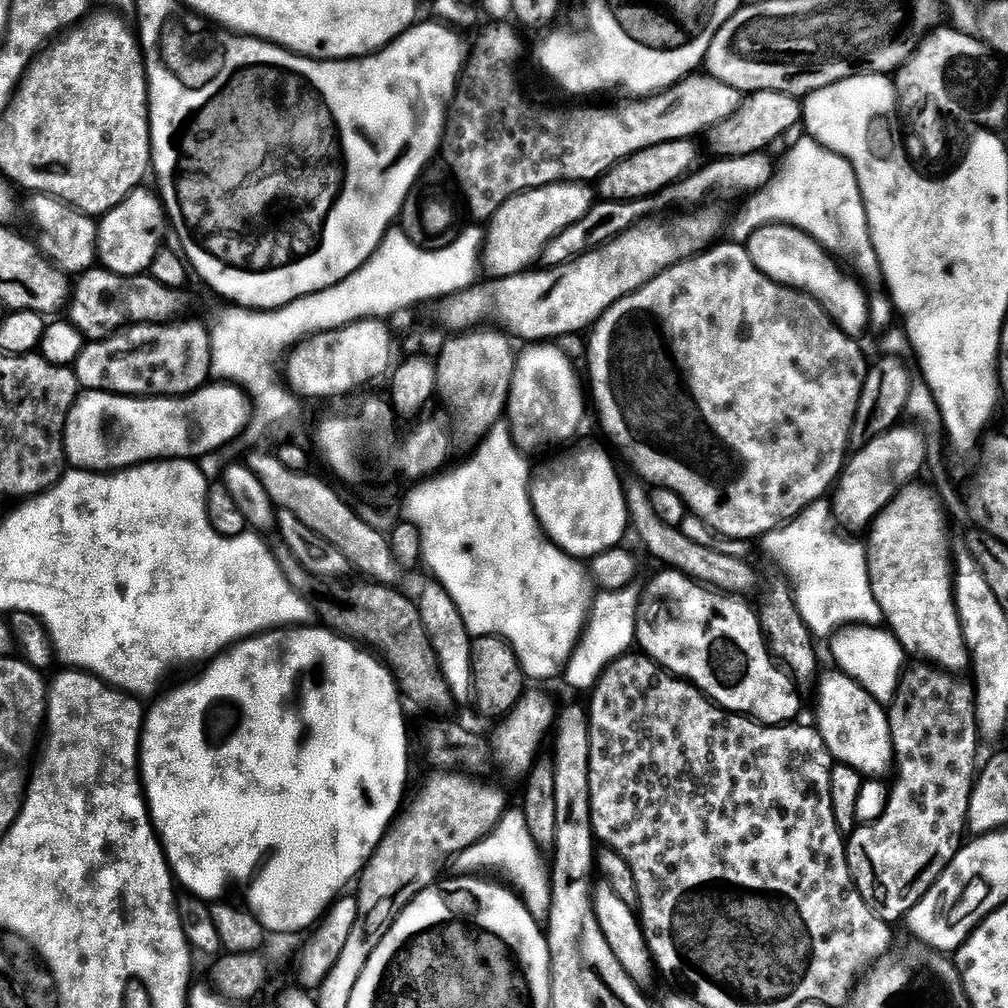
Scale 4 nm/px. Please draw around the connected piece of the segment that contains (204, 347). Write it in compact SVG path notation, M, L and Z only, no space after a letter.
M173 322L170 324L133 324L117 332L115 336L110 336L106 340L97 340L95 342L85 343L84 349L81 351L74 363L74 371L76 377L80 380L80 387L84 390L93 392L115 392L118 396L143 396L151 398L153 396L188 396L191 392L205 387L209 383L212 376L212 337L209 329L203 328L200 324L184 324L188 322Z

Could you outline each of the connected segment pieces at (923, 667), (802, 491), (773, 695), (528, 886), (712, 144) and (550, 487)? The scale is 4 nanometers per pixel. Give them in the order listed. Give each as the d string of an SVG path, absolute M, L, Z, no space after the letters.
M916 662L916 665L905 667L900 684L896 687L896 695L892 697L887 705L888 725L890 726L890 734L892 735L892 750L894 753L895 771L900 771L896 776L896 785L891 785L888 793L888 805L882 814L882 818L878 818L878 822L873 824L859 825L847 837L846 847L848 849L848 865L850 866L850 874L852 880L856 883L858 894L862 894L862 898L866 902L866 906L870 906L870 910L874 910L874 914L878 914L878 918L895 922L895 920L903 921L907 917L909 910L916 905L924 895L930 890L930 886L934 886L934 882L946 870L946 866L950 863L957 852L962 847L962 839L960 835L965 835L966 821L968 819L968 803L972 797L972 785L974 777L978 772L978 763L976 764L976 751L982 745L981 737L978 735L976 727L976 702L974 692L971 687L968 688L964 684L959 684L957 677L953 673L933 666L928 662Z
M735 242L717 243L690 260L667 268L636 292L623 296L610 306L596 321L588 340L588 376L592 379L590 396L600 400L608 396L608 404L616 416L604 416L600 424L608 440L628 459L635 475L645 485L674 490L682 498L685 509L721 538L755 541L767 532L774 531L787 521L795 519L815 500L823 500L833 491L846 467L848 439L854 436L854 425L862 408L860 395L864 392L864 379L868 364L857 341L838 327L828 311L807 292L788 288L772 280L750 258L747 247Z
M660 570L656 577L643 589L639 608L637 610L636 620L636 638L635 643L644 647L641 648L643 655L649 656L650 659L656 661L661 668L671 672L672 675L687 680L693 684L695 688L699 688L705 696L714 704L719 704L721 708L727 712L739 712L741 716L750 716L754 720L760 721L761 724L775 726L777 724L791 724L797 719L796 716L800 712L800 696L797 685L794 683L791 675L781 665L777 664L772 658L772 653L768 651L768 642L764 638L764 631L760 628L760 617L755 611L748 609L747 599L737 598L732 594L725 594L719 590L713 590L705 585L697 584L695 580L691 580L689 576L675 570Z
M509 810L505 812L496 825L496 829L484 840L479 840L474 846L455 857L454 868L460 874L492 874L501 872L503 879L518 893L524 905L537 922L547 921L552 909L552 882L545 857L541 856L534 838L530 838L530 830L526 826L523 811Z
M753 92L741 103L739 110L722 122L707 129L708 148L716 158L749 156L764 152L779 136L784 136L802 120L802 104L799 99L781 92Z
M576 448L573 452L564 452L553 460L548 460L540 469L530 476L532 509L536 511L536 519L544 529L549 540L559 546L563 552L577 558L591 558L606 550L617 547L620 540L630 528L628 503L624 501L625 485L620 484L620 476L616 473L616 464L600 448Z

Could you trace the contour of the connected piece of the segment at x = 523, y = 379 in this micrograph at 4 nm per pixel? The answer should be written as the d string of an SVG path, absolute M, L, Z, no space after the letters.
M536 342L525 347L528 349L515 357L512 381L508 390L506 424L508 420L508 428L512 431L511 443L523 454L544 452L555 444L564 444L567 440L574 439L580 423L584 420L585 389L584 392L580 389L580 380L576 377L576 368L572 365L571 358L562 349L555 348L556 346L552 342Z

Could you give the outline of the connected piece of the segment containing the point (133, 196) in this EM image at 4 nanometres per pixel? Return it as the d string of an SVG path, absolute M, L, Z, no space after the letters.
M144 186L135 188L122 203L104 213L99 221L96 254L99 263L109 272L123 276L145 275L156 255L165 247L164 231L167 233L170 228L168 217L159 195L146 189Z

